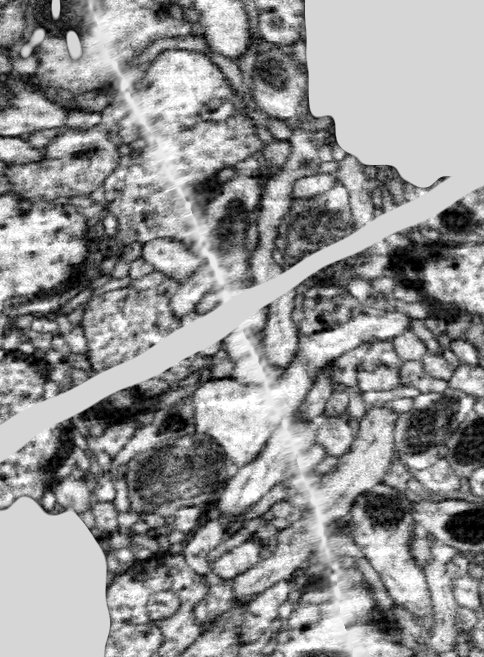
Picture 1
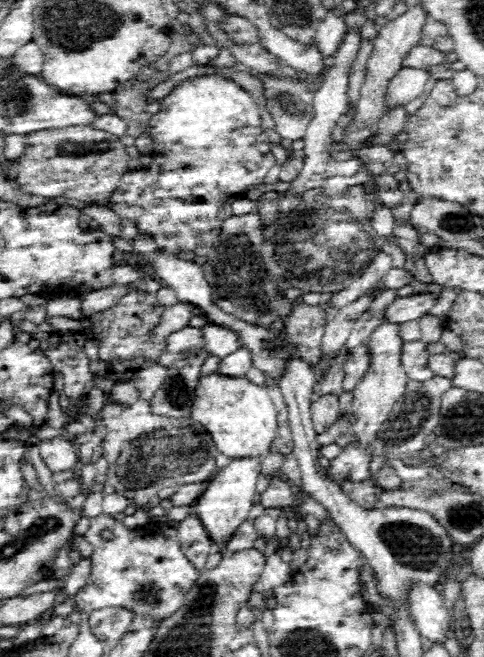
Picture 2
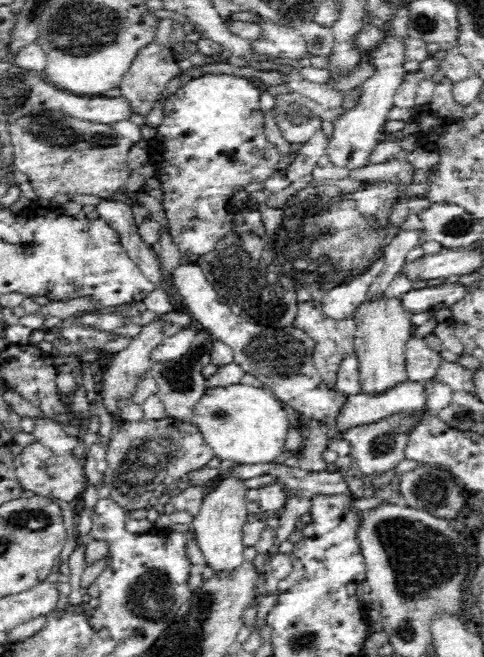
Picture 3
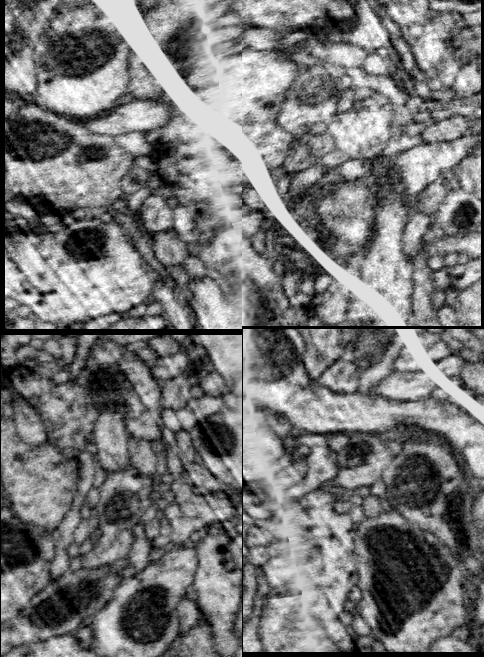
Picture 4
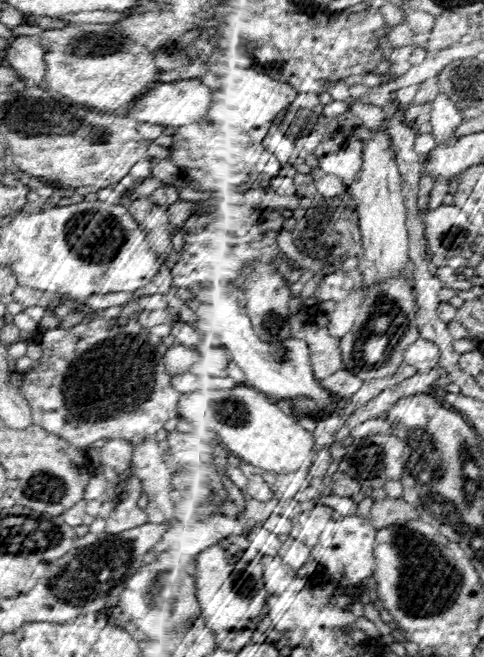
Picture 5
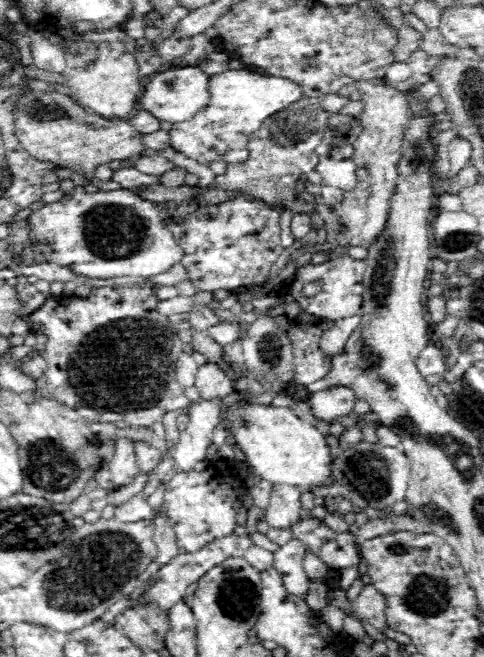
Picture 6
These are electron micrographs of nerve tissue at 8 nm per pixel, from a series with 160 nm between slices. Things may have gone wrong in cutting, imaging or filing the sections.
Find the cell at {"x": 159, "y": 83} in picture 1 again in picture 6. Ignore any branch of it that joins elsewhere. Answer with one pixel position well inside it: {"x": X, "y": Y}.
{"x": 239, "y": 103}

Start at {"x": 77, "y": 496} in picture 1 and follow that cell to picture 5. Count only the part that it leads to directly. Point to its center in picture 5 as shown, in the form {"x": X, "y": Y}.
{"x": 13, "y": 409}

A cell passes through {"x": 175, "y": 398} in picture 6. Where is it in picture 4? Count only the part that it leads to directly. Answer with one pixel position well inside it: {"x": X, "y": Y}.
{"x": 69, "y": 409}

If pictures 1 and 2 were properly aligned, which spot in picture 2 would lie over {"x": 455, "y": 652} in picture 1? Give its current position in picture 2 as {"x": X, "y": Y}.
{"x": 448, "y": 643}

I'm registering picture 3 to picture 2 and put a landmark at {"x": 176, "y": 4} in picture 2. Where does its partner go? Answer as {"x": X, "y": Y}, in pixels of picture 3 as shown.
{"x": 176, "y": 4}

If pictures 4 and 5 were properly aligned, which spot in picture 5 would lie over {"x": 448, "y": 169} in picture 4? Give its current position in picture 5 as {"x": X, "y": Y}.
{"x": 432, "y": 185}

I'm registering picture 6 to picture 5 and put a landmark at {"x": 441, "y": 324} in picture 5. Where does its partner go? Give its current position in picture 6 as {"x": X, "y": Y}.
{"x": 441, "y": 333}

